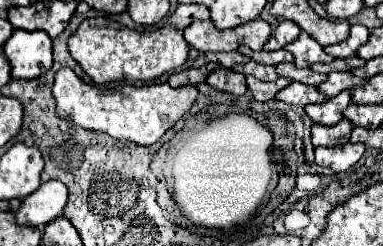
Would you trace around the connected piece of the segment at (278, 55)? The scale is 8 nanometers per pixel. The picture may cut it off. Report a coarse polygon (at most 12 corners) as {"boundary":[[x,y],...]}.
{"boundary":[[240,46],[244,56],[260,64],[292,62],[292,54],[286,50],[252,52]]}

